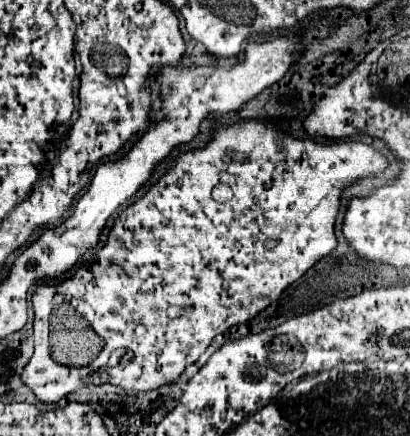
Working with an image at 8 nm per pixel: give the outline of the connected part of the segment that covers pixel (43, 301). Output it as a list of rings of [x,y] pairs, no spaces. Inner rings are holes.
[[[244,119],[244,121],[238,121],[234,125],[216,125],[210,133],[210,141],[202,149],[192,149],[192,151],[186,151],[186,153],[178,155],[172,161],[172,165],[166,169],[166,173],[148,189],[148,193],[144,197],[140,197],[138,201],[134,201],[130,207],[126,207],[116,217],[104,247],[98,249],[96,255],[92,255],[88,261],[84,261],[82,267],[78,271],[74,271],[62,283],[58,283],[58,285],[38,285],[34,289],[34,295],[32,295],[33,310],[36,313],[33,323],[34,355],[28,361],[28,365],[24,367],[22,381],[34,391],[34,395],[40,401],[46,401],[46,403],[56,403],[64,395],[72,393],[74,389],[84,387],[86,377],[88,377],[88,385],[110,383],[110,385],[118,385],[118,387],[128,389],[128,391],[152,391],[152,389],[158,389],[162,385],[178,383],[182,371],[190,363],[198,361],[198,357],[206,351],[206,347],[210,345],[210,341],[218,333],[224,333],[232,325],[254,319],[268,305],[272,305],[290,283],[300,279],[300,247],[304,247],[304,253],[306,253],[306,271],[314,263],[318,263],[322,257],[326,257],[330,251],[336,249],[338,241],[336,241],[336,235],[334,235],[334,223],[336,223],[336,217],[338,217],[338,211],[340,211],[342,191],[346,187],[358,183],[364,177],[380,175],[386,167],[388,167],[388,159],[378,149],[374,149],[372,145],[358,143],[358,141],[316,143],[312,139],[294,139],[292,135],[284,133],[276,121],[268,123],[268,119],[262,119],[262,121]],[[226,149],[234,149],[234,151],[244,149],[246,155],[250,157],[250,163],[234,163],[234,161],[228,163],[228,159],[224,159]],[[218,183],[226,183],[234,191],[234,197],[230,201],[218,203],[218,201],[212,199],[210,193]],[[270,239],[278,239],[278,241],[276,241],[276,245],[272,245],[268,249],[266,245],[268,245]]]

